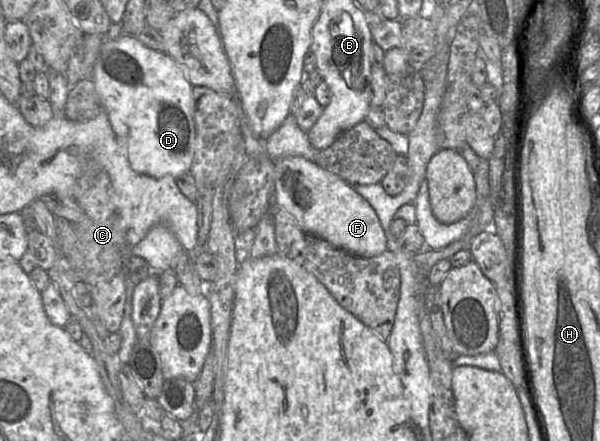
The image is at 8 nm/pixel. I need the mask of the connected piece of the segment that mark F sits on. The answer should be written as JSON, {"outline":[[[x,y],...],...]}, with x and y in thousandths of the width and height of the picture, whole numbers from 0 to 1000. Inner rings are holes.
{"outline":[[[502,354],[462,363],[457,379],[457,469],[482,481],[507,526],[605,585],[645,567],[645,542],[625,478],[588,422]]]}

